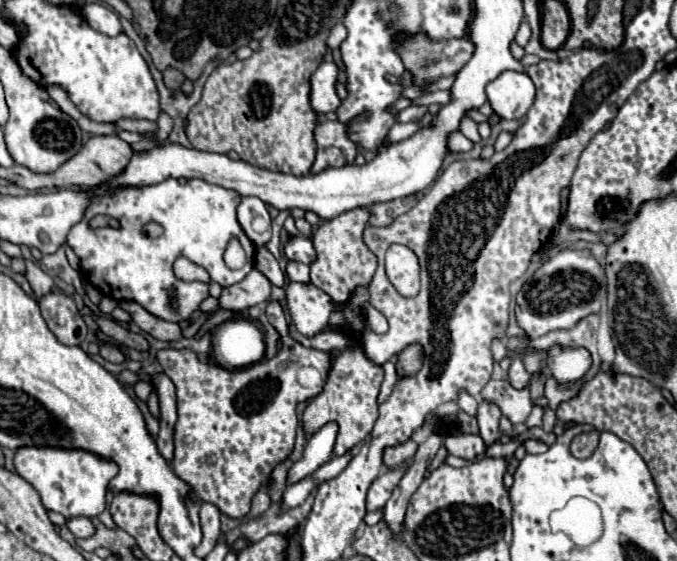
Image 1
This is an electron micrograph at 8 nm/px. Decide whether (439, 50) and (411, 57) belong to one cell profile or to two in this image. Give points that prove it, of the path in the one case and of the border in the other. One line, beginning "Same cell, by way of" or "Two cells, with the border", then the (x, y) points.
Same cell, by way of (425, 54)

